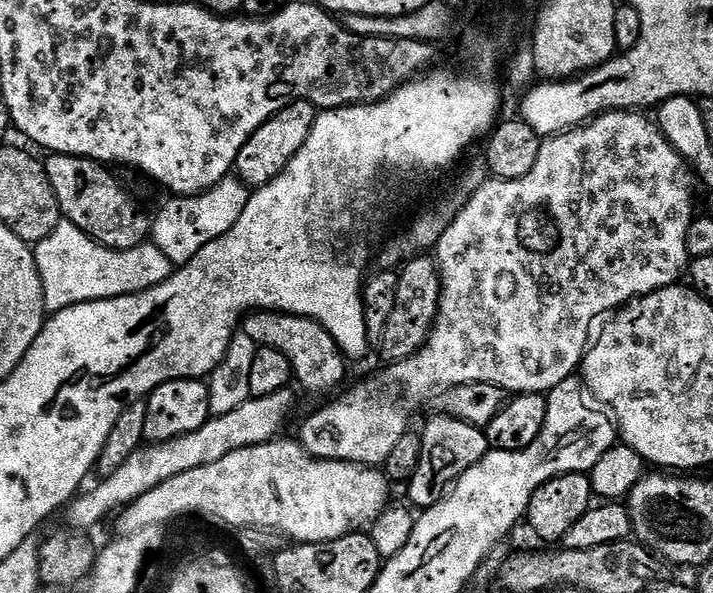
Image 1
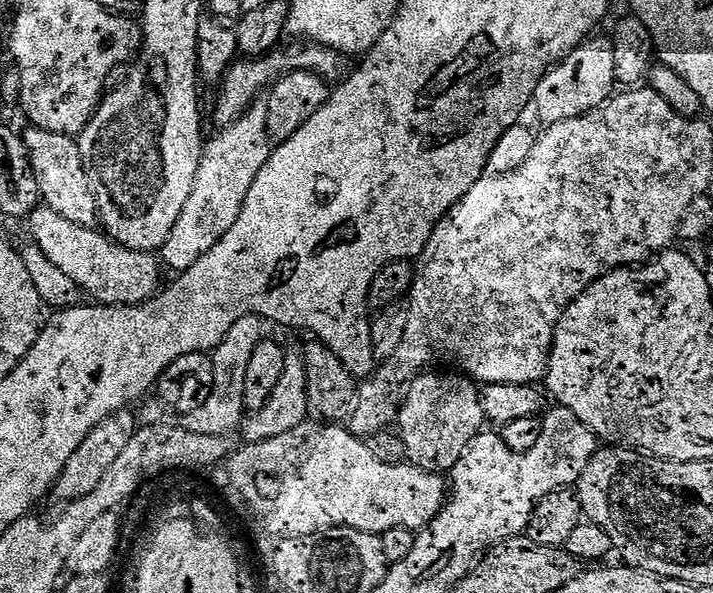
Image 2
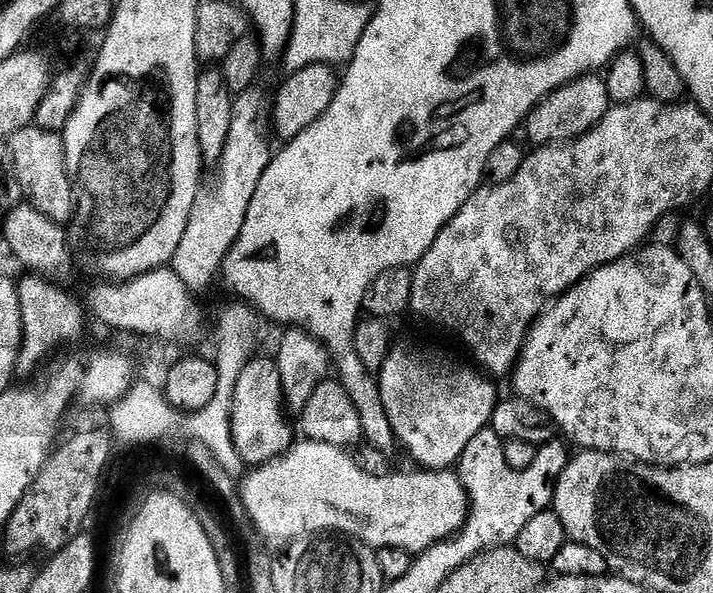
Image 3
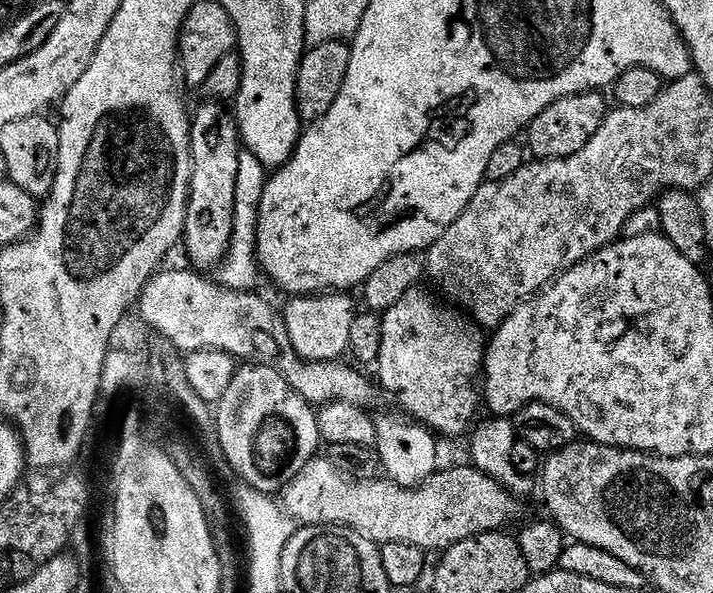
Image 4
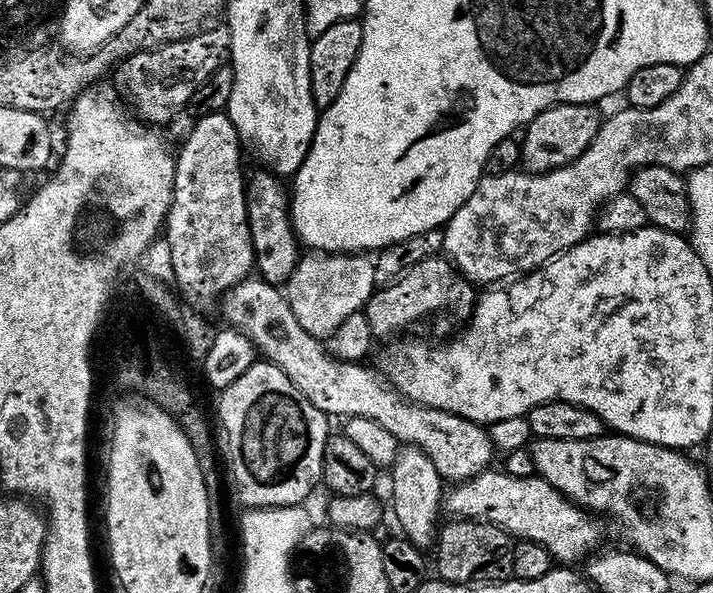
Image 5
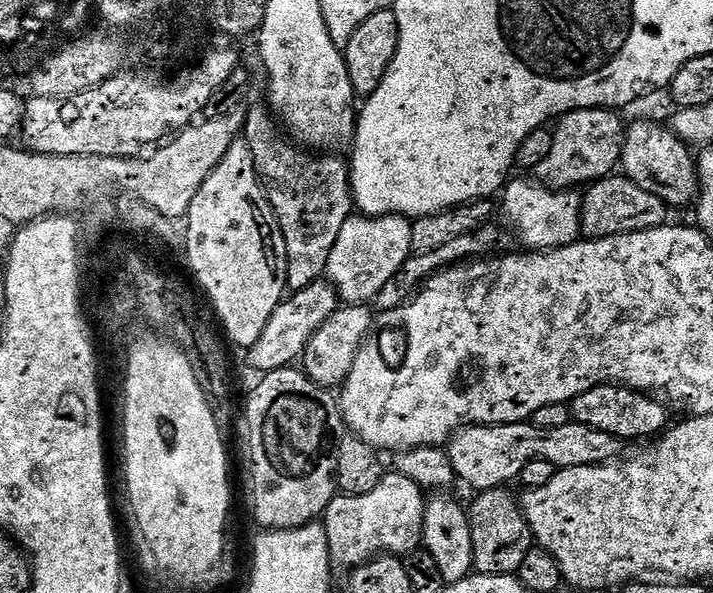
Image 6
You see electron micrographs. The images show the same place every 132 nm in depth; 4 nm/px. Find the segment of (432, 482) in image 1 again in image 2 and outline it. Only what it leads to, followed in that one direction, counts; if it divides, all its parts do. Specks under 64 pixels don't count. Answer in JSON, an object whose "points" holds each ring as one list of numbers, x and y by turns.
{"points":[[428,370,417,375,407,385,398,419,400,419,399,435,403,436,408,451,408,460,414,467,437,474,451,473,457,462,464,456,464,451,472,445,473,440,480,435,484,424,484,408,480,405,481,389,469,377,463,374,443,376,443,371]]}

